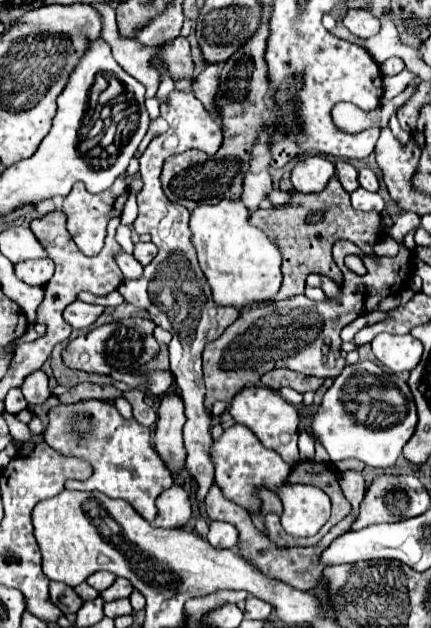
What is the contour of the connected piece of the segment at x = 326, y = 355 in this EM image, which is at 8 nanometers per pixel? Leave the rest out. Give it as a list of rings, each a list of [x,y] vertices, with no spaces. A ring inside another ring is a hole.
[[[346,239],[336,241],[332,253],[336,265],[344,275],[340,295],[324,301],[312,301],[306,295],[298,295],[276,303],[242,309],[238,321],[234,321],[216,341],[210,341],[204,347],[202,359],[208,409],[214,401],[230,403],[240,389],[254,387],[266,371],[272,371],[276,367],[286,367],[314,377],[338,377],[346,365],[340,355],[342,327],[346,327],[360,315],[376,311],[378,303],[384,297],[400,293],[410,285],[414,253],[404,243],[400,243],[396,257],[370,257],[358,245]],[[350,253],[362,257],[368,267],[368,273],[364,277],[358,277],[344,265],[344,257]]]

